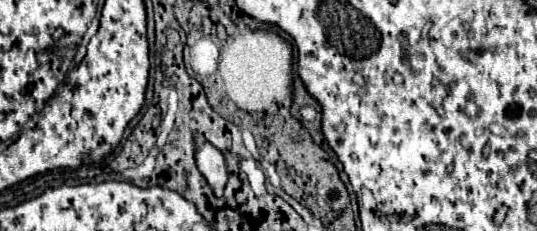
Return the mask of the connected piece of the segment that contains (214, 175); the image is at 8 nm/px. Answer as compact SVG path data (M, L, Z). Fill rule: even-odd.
M205 143L197 153L195 153L197 167L201 175L207 179L211 185L215 197L223 195L225 183L227 183L227 165L225 165L225 155L215 149L211 143Z

